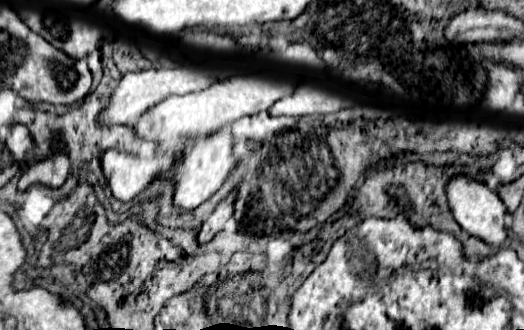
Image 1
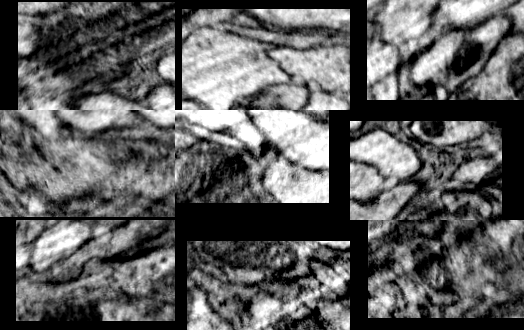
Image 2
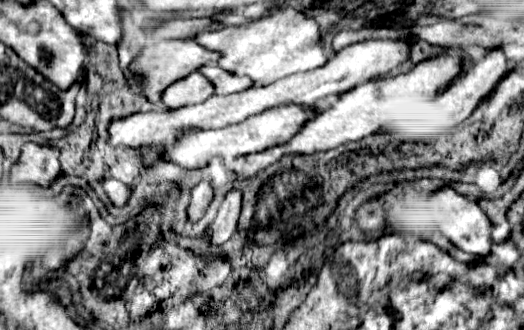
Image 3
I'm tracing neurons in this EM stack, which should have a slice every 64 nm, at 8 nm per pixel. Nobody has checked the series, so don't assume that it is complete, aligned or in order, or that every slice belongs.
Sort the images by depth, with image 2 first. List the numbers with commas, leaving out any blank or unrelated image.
2, 1, 3

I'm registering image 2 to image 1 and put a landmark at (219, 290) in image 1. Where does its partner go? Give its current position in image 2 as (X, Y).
(316, 327)

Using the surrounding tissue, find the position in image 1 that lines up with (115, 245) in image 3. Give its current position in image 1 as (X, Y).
(117, 230)

